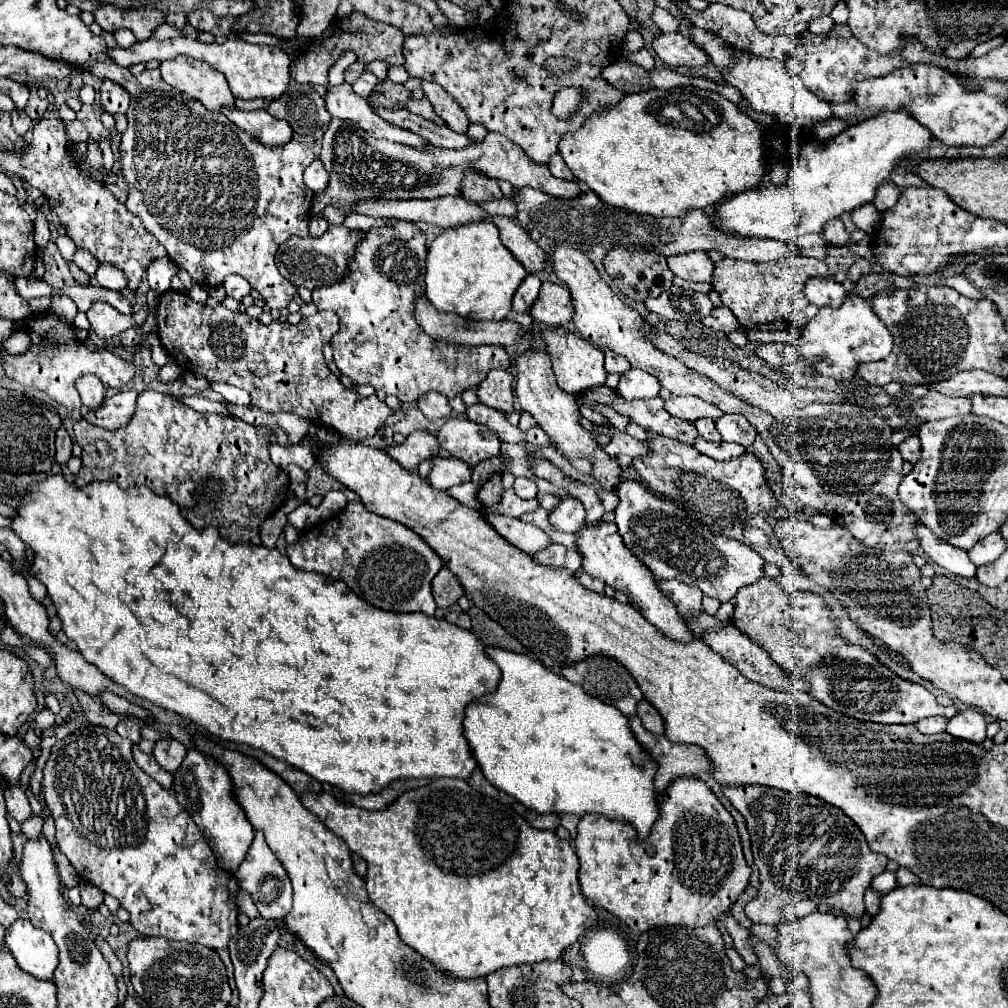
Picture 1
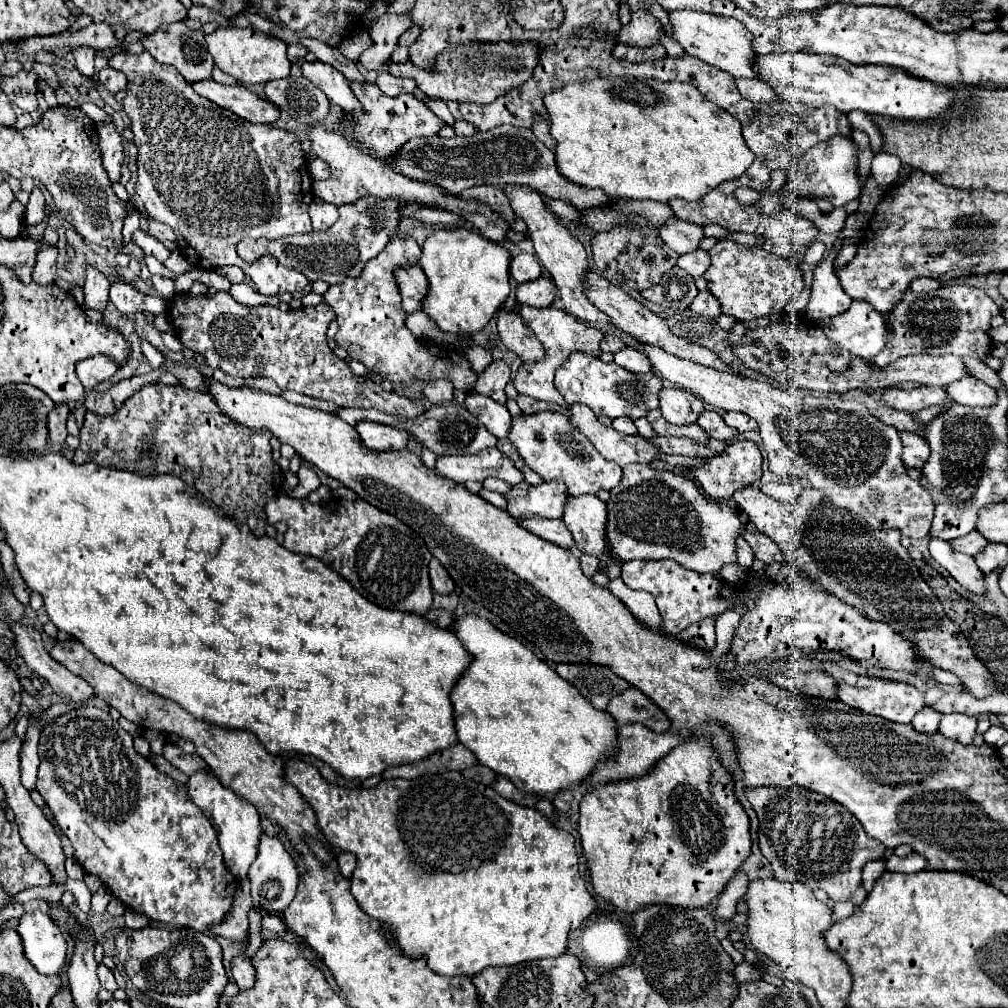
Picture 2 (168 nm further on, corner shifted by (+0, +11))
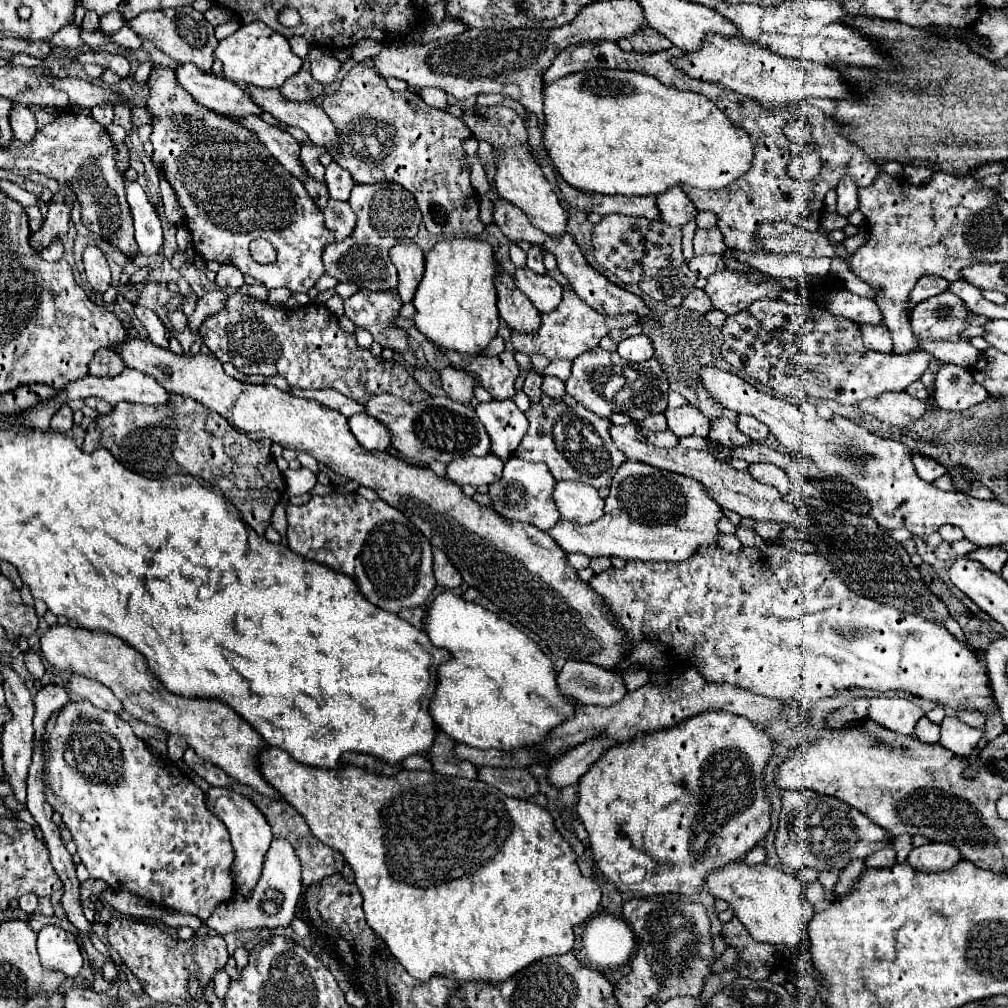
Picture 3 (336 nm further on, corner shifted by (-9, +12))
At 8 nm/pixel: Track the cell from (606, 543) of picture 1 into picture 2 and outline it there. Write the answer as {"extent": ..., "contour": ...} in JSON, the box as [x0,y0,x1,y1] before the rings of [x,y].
{"extent":[563,495,617,561],"contour":[[[579,495],[565,501],[563,521],[575,537],[575,547],[581,553],[597,555],[601,561],[617,561],[609,555],[609,545],[605,541],[607,507],[595,495]]]}

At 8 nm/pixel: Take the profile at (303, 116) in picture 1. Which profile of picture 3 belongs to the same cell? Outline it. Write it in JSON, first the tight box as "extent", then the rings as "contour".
{"extent":[280,70,324,102],"contour":[[[300,70],[280,86],[280,94],[292,102],[320,102],[324,96],[324,86],[314,82],[310,72]]]}

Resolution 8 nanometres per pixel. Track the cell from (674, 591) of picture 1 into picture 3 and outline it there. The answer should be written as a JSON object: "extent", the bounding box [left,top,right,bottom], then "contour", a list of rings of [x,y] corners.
{"extent":[590,544,996,716],"contour":[[[762,544],[758,550],[752,548],[742,548],[740,554],[730,554],[724,550],[716,550],[716,548],[700,548],[690,560],[686,562],[638,562],[632,560],[626,564],[624,570],[614,570],[608,568],[600,574],[596,574],[590,580],[590,586],[608,602],[608,606],[612,608],[612,612],[616,614],[618,622],[622,624],[622,628],[626,630],[632,646],[638,646],[640,642],[640,634],[648,632],[648,640],[656,640],[656,644],[660,648],[666,648],[668,654],[672,656],[688,656],[692,654],[692,662],[700,668],[700,672],[706,676],[706,680],[710,682],[730,682],[734,686],[746,688],[754,694],[762,694],[768,698],[780,698],[780,700],[818,700],[824,696],[834,696],[844,688],[872,688],[872,690],[904,690],[904,692],[912,692],[916,696],[934,700],[942,706],[950,706],[954,710],[978,710],[984,716],[992,714],[996,710],[996,702],[992,698],[992,690],[990,690],[990,680],[988,680],[988,672],[986,666],[978,660],[978,656],[968,650],[964,644],[960,644],[944,626],[924,620],[920,616],[912,616],[912,614],[902,614],[900,610],[896,610],[894,606],[888,604],[880,604],[876,600],[870,598],[862,598],[858,594],[854,594],[844,582],[842,578],[832,570],[832,566],[826,562],[826,558],[822,558],[820,554],[798,554],[794,550],[786,550],[782,546],[770,546],[770,544]]]}

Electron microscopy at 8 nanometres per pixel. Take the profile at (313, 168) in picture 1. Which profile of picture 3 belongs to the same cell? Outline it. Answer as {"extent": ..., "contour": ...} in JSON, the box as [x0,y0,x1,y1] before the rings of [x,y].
{"extent":[326,162,354,200],"contour":[[[332,162],[330,166],[326,166],[326,182],[328,182],[328,190],[330,190],[332,198],[348,200],[350,190],[354,186],[354,180],[348,170],[344,170],[336,162]]]}

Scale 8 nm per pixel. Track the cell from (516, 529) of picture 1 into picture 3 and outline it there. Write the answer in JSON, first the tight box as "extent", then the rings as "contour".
{"extent":[548,462,724,562],"contour":[[[624,462],[612,478],[604,516],[590,524],[560,520],[548,534],[566,552],[582,552],[590,558],[608,556],[622,560],[684,562],[702,546],[716,546],[718,520],[724,510],[694,478],[652,468],[640,462]]]}

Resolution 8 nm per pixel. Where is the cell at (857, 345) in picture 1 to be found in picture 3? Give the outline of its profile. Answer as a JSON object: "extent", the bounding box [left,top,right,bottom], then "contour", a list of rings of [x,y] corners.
{"extent":[860,324,892,352],"contour":[[[860,324],[860,330],[862,330],[862,340],[866,348],[878,350],[878,352],[892,352],[892,338],[884,324],[878,324],[878,326]]]}

